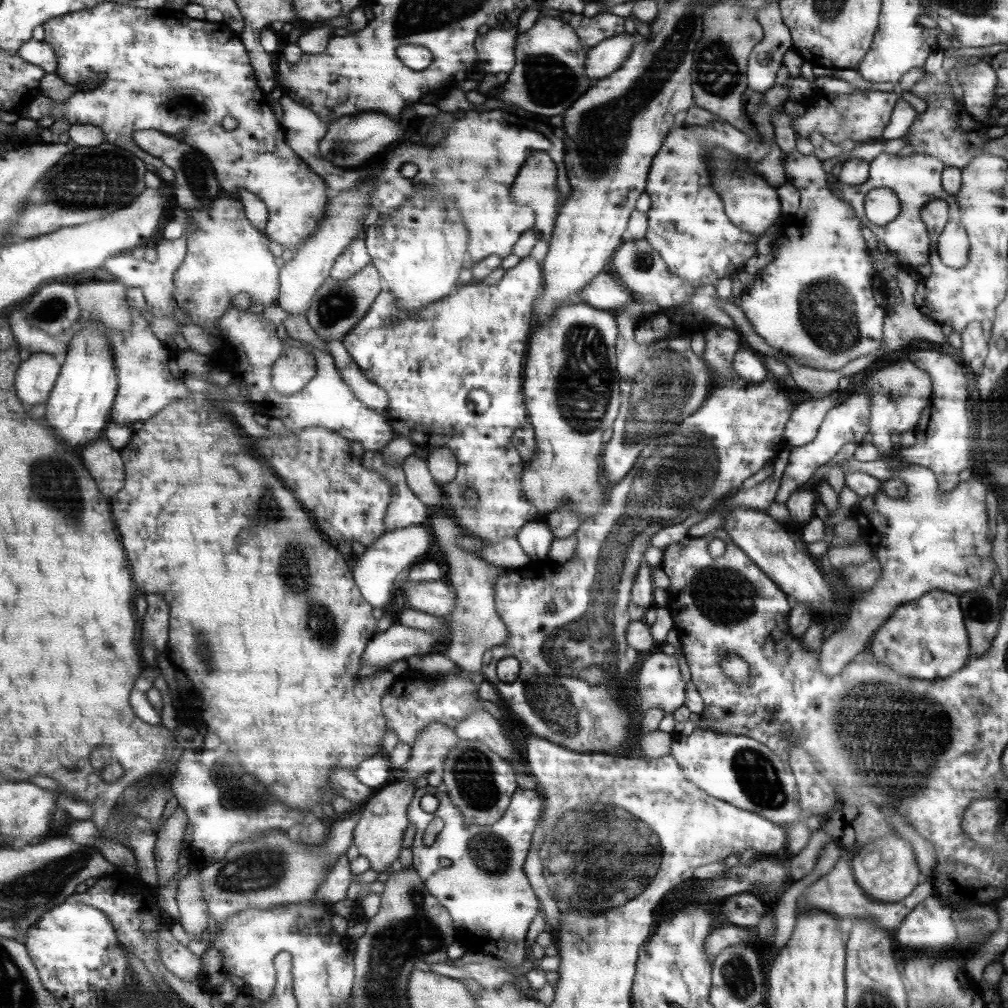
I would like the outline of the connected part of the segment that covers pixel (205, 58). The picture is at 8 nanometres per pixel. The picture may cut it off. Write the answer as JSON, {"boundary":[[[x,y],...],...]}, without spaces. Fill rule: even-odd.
{"boundary":[[[106,1],[96,8],[49,20],[44,27],[46,39],[58,54],[60,70],[57,74],[61,78],[75,86],[94,76],[105,78],[99,88],[80,90],[61,104],[64,117],[70,124],[99,126],[106,132],[107,143],[116,144],[146,164],[152,164],[154,172],[166,182],[173,182],[176,172],[159,158],[140,149],[133,140],[134,131],[154,129],[193,148],[196,146],[196,150],[204,152],[214,166],[214,175],[222,193],[240,196],[240,188],[244,188],[266,204],[269,218],[265,231],[272,242],[295,251],[310,235],[314,235],[314,231],[318,231],[318,224],[321,224],[328,205],[328,186],[289,148],[284,128],[273,110],[268,108],[270,103],[264,100],[264,94],[256,84],[252,60],[248,58],[244,41],[223,20],[192,19],[182,10],[168,6],[146,9]],[[226,116],[236,120],[238,125],[235,129],[224,129],[222,121]]]}

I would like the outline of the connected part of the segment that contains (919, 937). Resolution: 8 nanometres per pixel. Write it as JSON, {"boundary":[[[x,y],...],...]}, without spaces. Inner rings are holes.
{"boundary":[[[932,894],[926,900],[920,902],[910,914],[906,915],[904,922],[895,932],[896,940],[904,948],[920,948],[920,950],[932,950],[932,948],[948,950],[950,948],[950,950],[954,950],[959,939],[954,919],[951,916],[952,908]]]}

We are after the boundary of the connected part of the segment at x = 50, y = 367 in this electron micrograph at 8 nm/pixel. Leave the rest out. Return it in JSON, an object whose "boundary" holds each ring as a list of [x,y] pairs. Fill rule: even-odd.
{"boundary":[[[33,353],[18,370],[18,396],[25,404],[47,404],[57,387],[63,364],[55,355]]]}

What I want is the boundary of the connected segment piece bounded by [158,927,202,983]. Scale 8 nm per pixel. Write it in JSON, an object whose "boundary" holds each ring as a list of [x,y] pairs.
{"boundary":[[[168,927],[158,933],[158,952],[164,966],[178,978],[190,983],[198,983],[201,978],[201,958],[180,943]]]}

